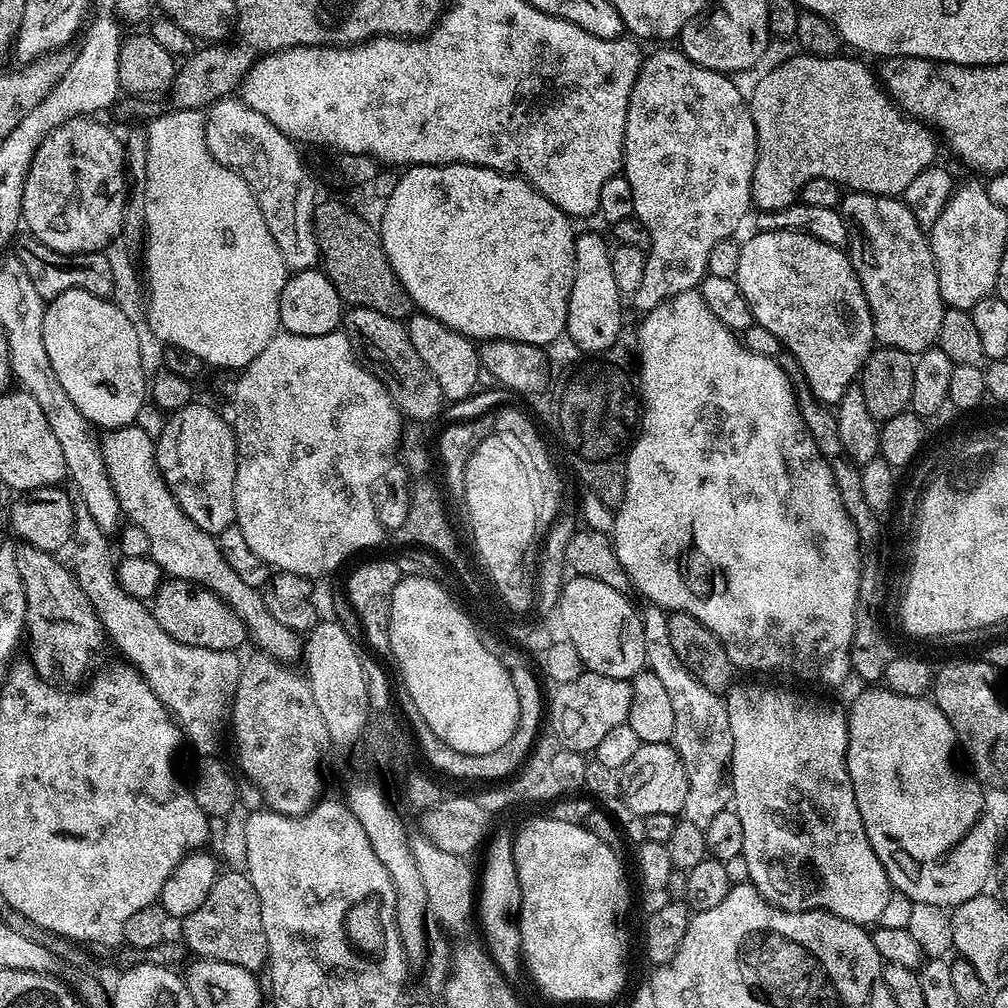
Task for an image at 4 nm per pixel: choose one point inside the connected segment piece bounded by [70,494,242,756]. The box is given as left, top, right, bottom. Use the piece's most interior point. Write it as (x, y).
(192, 681)

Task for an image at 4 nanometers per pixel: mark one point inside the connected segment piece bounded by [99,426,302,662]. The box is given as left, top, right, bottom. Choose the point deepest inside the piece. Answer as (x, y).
(183, 551)

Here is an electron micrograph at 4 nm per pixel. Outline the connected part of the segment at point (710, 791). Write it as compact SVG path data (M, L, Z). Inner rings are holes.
M649 603L641 609L641 620L643 622L643 637L645 639L646 666L647 669L661 679L665 691L669 692L670 703L674 709L674 734L672 735L672 745L676 749L679 757L683 759L683 768L687 776L686 803L683 807L683 819L688 820L705 829L718 812L727 809L731 803L731 783L730 767L733 754L733 735L730 729L729 712L725 708L723 697L709 687L698 682L697 678L688 667L682 662L681 658L671 646L669 622L667 611L658 607L656 604Z

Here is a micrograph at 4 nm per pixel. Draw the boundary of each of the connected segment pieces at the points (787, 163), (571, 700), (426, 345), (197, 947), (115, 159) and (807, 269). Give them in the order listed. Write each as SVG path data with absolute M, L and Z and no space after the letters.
M799 54L792 56L789 60L781 62L777 68L772 68L756 85L752 88L752 96L747 97L748 108L752 111L754 126L756 127L756 165L754 166L754 178L752 179L752 203L760 212L773 212L782 210L786 206L797 203L802 186L810 182L810 178L830 178L835 184L843 186L845 189L854 192L865 192L875 196L903 197L906 186L922 174L922 170L933 167L936 160L936 140L933 129L922 120L915 120L900 111L896 107L895 100L888 95L883 83L879 79L872 77L872 72L860 60L851 60L845 54L834 56L809 56Z
M586 670L578 678L574 678L574 682L559 685L555 691L552 696L552 706L550 702L550 714L552 710L550 728L560 740L561 748L568 748L571 752L595 753L598 742L602 742L602 738L606 738L606 734L610 734L614 726L622 726L628 722L632 685L627 680L611 680L602 674L594 674Z
M421 311L408 317L406 327L410 342L414 342L414 350L418 350L418 358L422 358L422 362L426 362L426 370L434 374L445 401L464 400L475 388L481 387L480 349L477 341L458 334L458 330L450 330L450 326L438 322L438 318L432 318Z
M247 871L224 872L216 877L210 894L202 901L202 906L194 914L185 916L182 921L184 940L197 957L218 962L234 962L253 970L265 967L268 958L268 943L262 930L262 906L258 890L250 882Z
M75 116L73 120L62 122L51 132L46 139L36 147L36 153L32 159L32 165L26 178L26 190L22 194L22 224L31 235L36 236L45 244L50 246L50 250L58 250L62 254L78 254L79 252L104 252L107 244L112 239L121 235L124 226L124 203L128 201L128 174L124 163L124 146L121 137L115 136L104 124L99 124L99 119L92 116Z
M757 231L740 245L736 281L750 302L753 321L778 338L802 366L816 399L835 406L853 387L876 335L862 282L845 249L835 248L805 232Z

